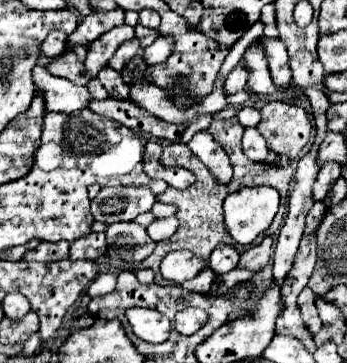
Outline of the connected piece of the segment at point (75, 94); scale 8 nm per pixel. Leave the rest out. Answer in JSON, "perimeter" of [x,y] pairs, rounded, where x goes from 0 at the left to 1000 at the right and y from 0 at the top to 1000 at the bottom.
{"perimeter":[[[101,182],[95,193],[95,226],[101,242],[130,270],[130,303],[153,309],[216,309],[251,292],[262,275],[262,259],[245,237],[216,237],[210,226],[193,226],[187,215],[141,204],[124,182]]]}

